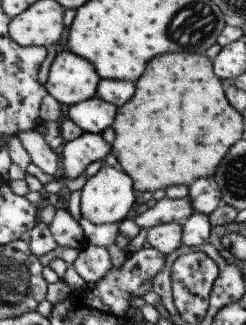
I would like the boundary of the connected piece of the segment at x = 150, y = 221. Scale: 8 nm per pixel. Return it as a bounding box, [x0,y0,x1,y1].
[133,196,192,228]

